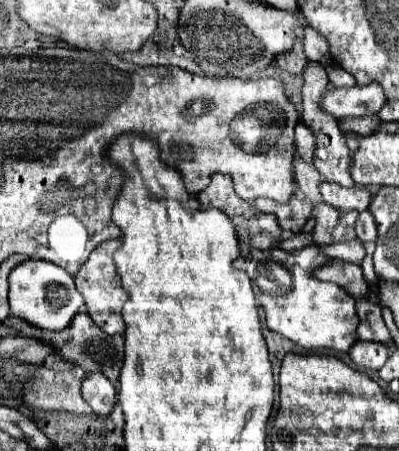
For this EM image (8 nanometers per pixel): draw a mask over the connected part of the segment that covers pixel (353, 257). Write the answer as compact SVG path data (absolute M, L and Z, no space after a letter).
M360 240L354 242L342 242L342 244L332 244L328 246L326 254L334 254L334 258L344 260L344 262L352 262L352 264L362 264L364 260L364 246Z

